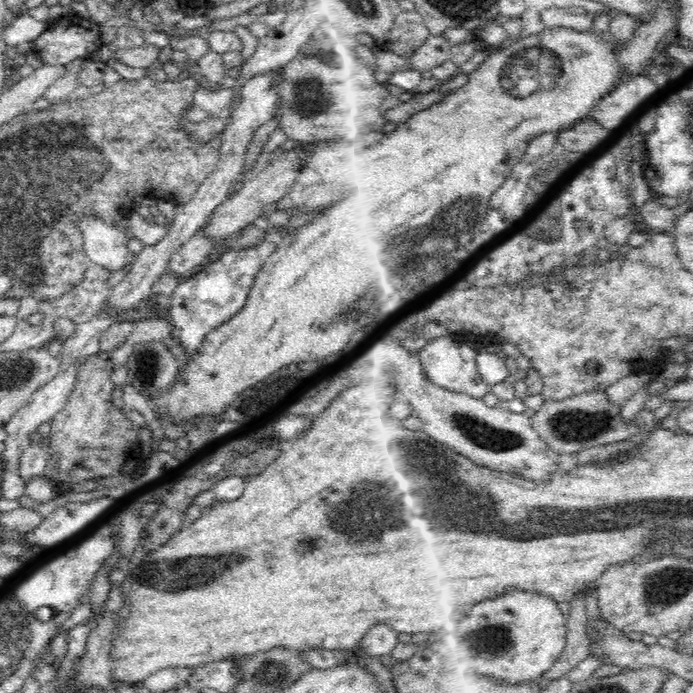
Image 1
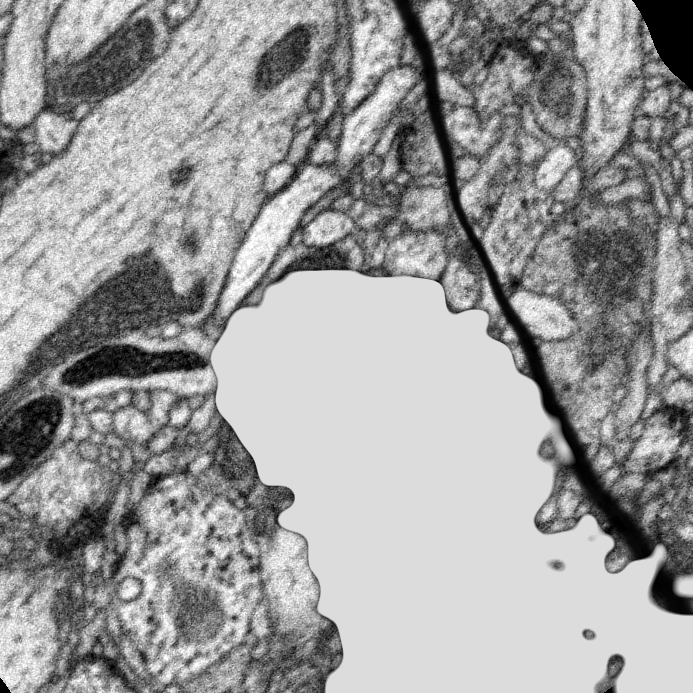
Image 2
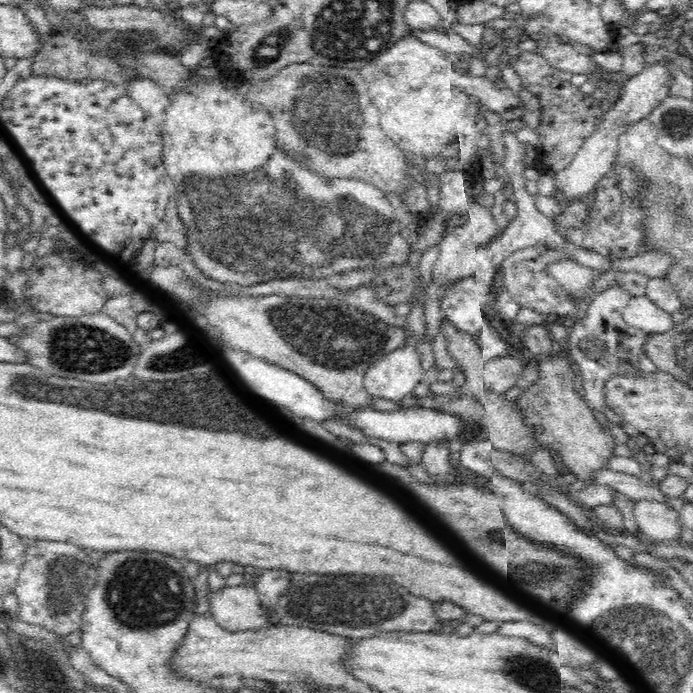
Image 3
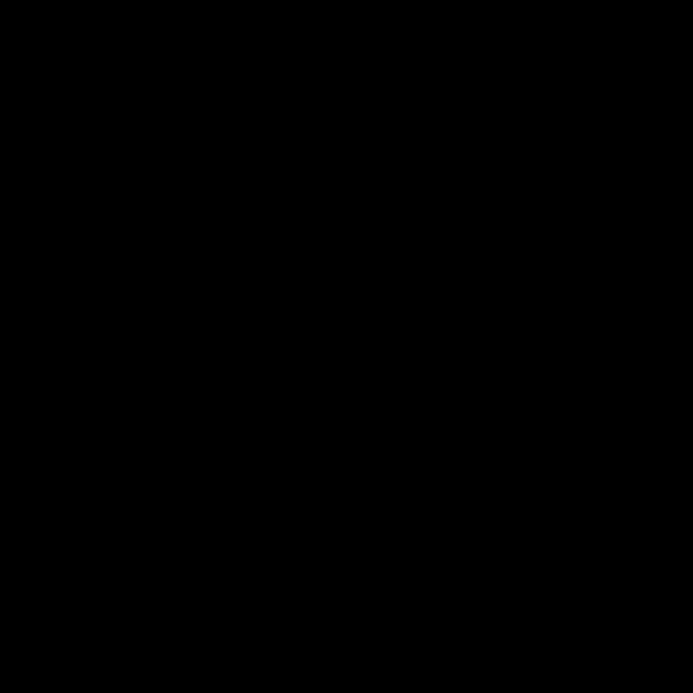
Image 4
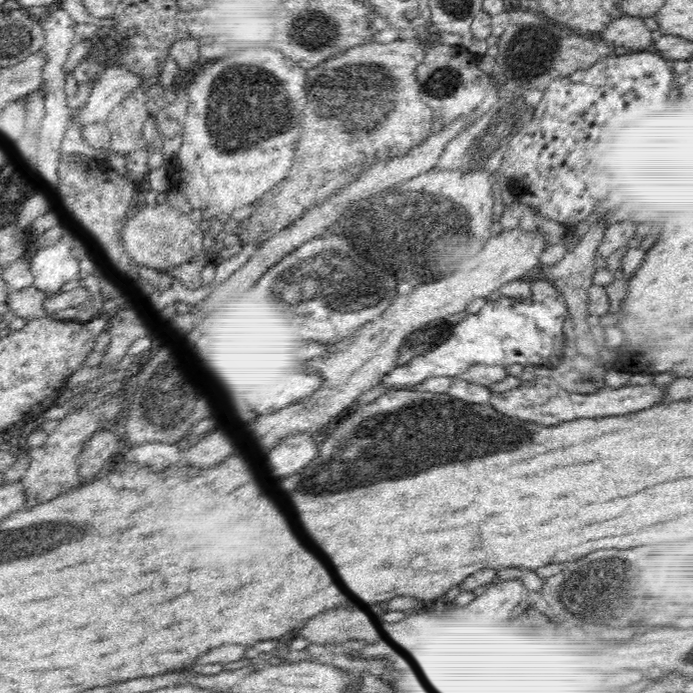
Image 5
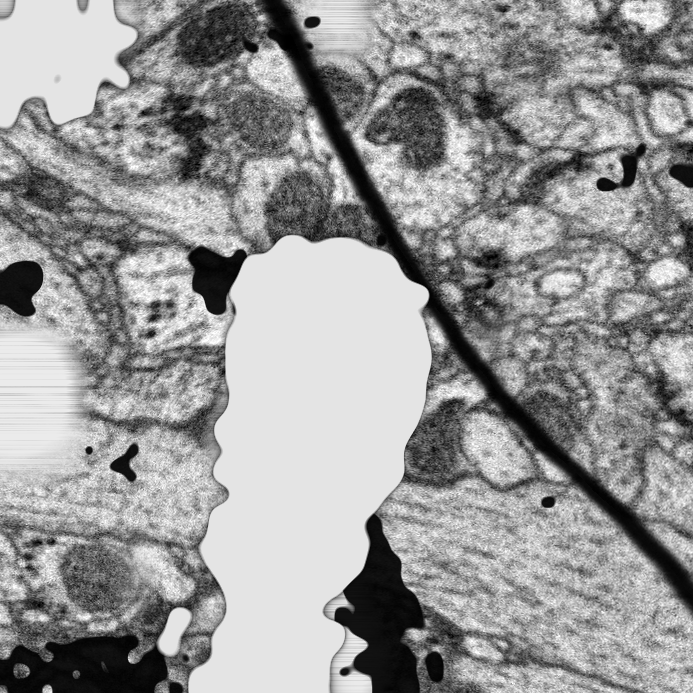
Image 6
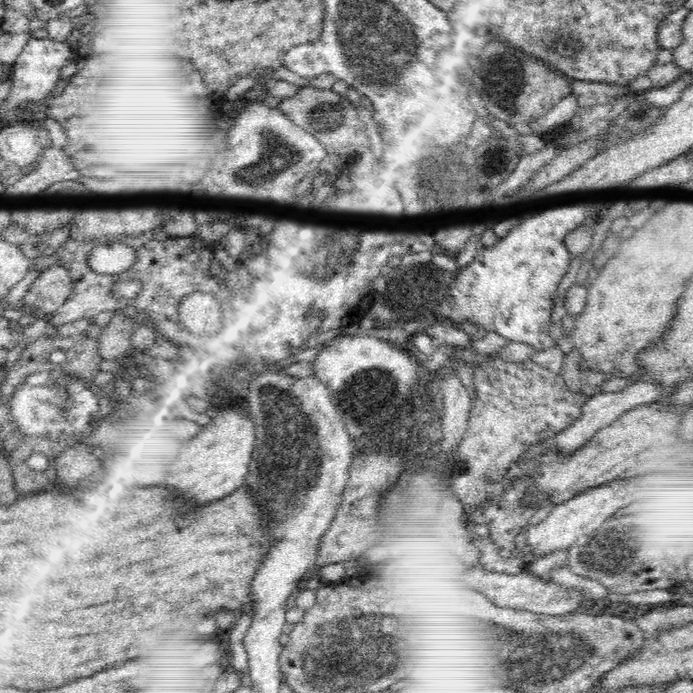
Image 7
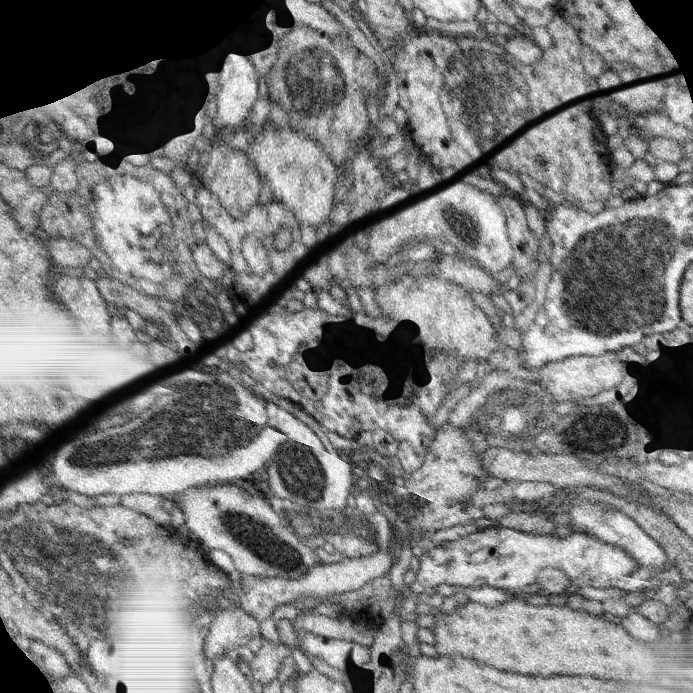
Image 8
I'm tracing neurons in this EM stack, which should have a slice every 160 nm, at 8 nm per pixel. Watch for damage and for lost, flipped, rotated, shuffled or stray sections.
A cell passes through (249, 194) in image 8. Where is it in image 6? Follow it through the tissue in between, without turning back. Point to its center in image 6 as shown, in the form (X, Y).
(624, 306)

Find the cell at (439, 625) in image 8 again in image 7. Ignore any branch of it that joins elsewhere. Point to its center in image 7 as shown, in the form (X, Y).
(634, 302)

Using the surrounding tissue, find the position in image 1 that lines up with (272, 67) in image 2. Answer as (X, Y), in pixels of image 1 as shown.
(165, 572)

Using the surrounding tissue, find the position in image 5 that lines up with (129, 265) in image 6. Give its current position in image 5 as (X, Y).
(565, 278)

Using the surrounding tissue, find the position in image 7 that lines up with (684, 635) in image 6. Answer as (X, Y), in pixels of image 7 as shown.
(38, 623)

